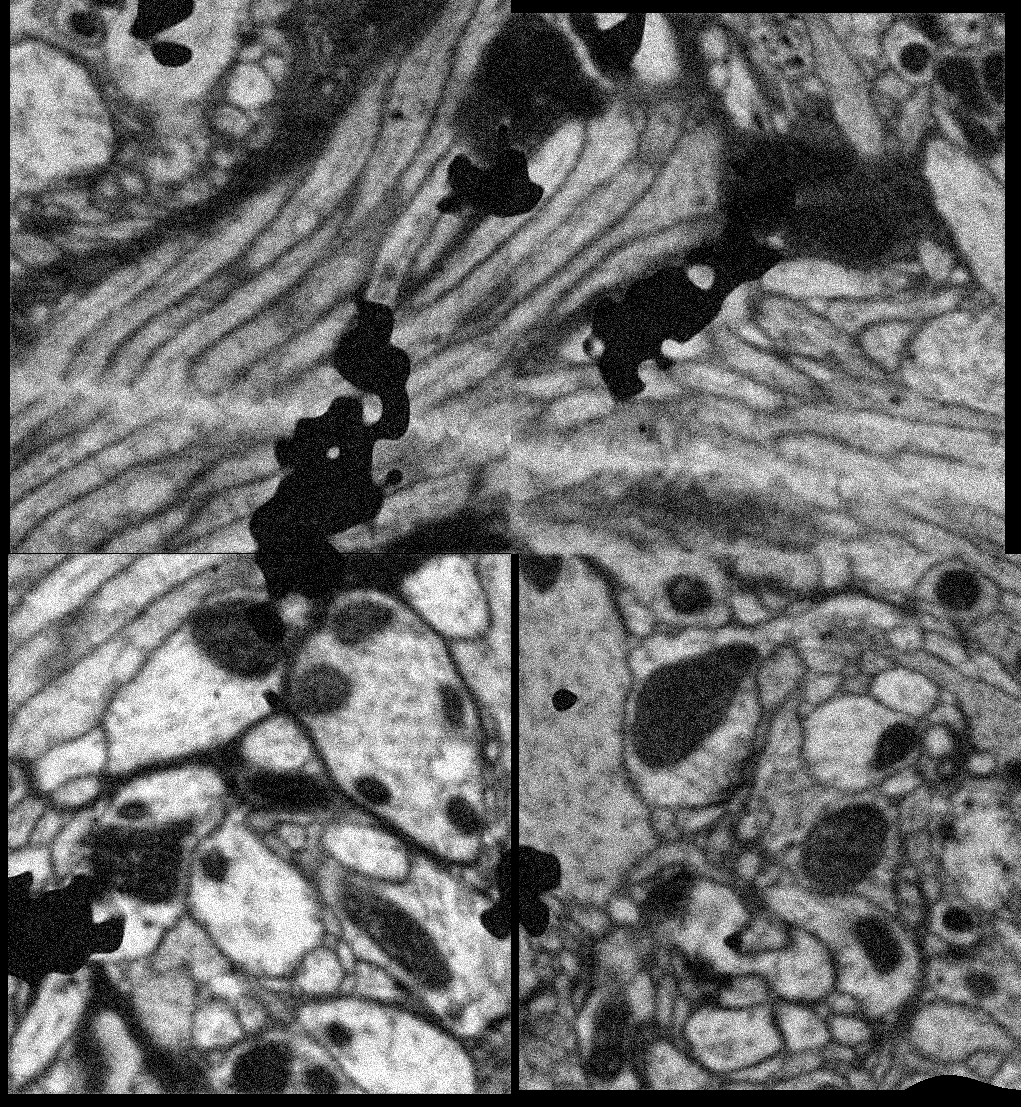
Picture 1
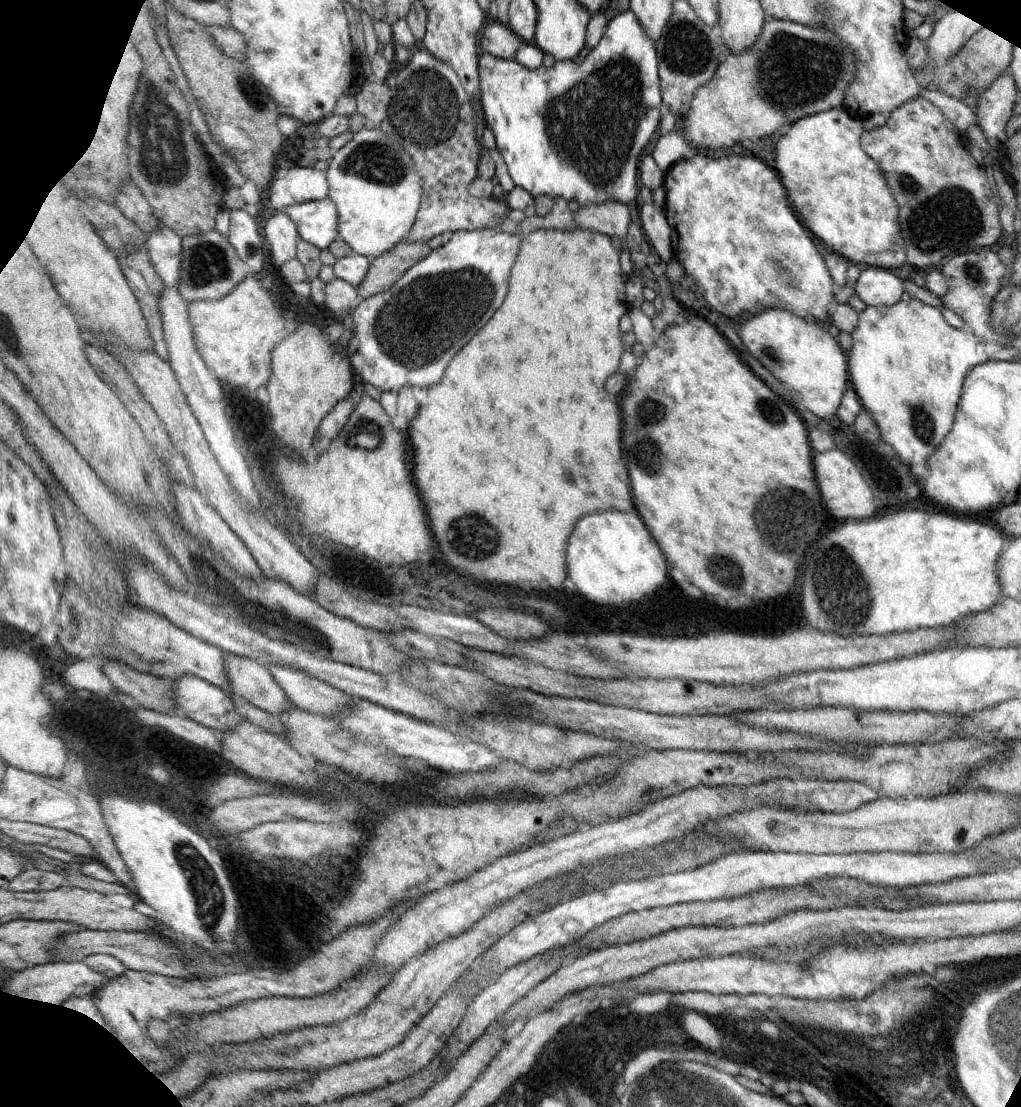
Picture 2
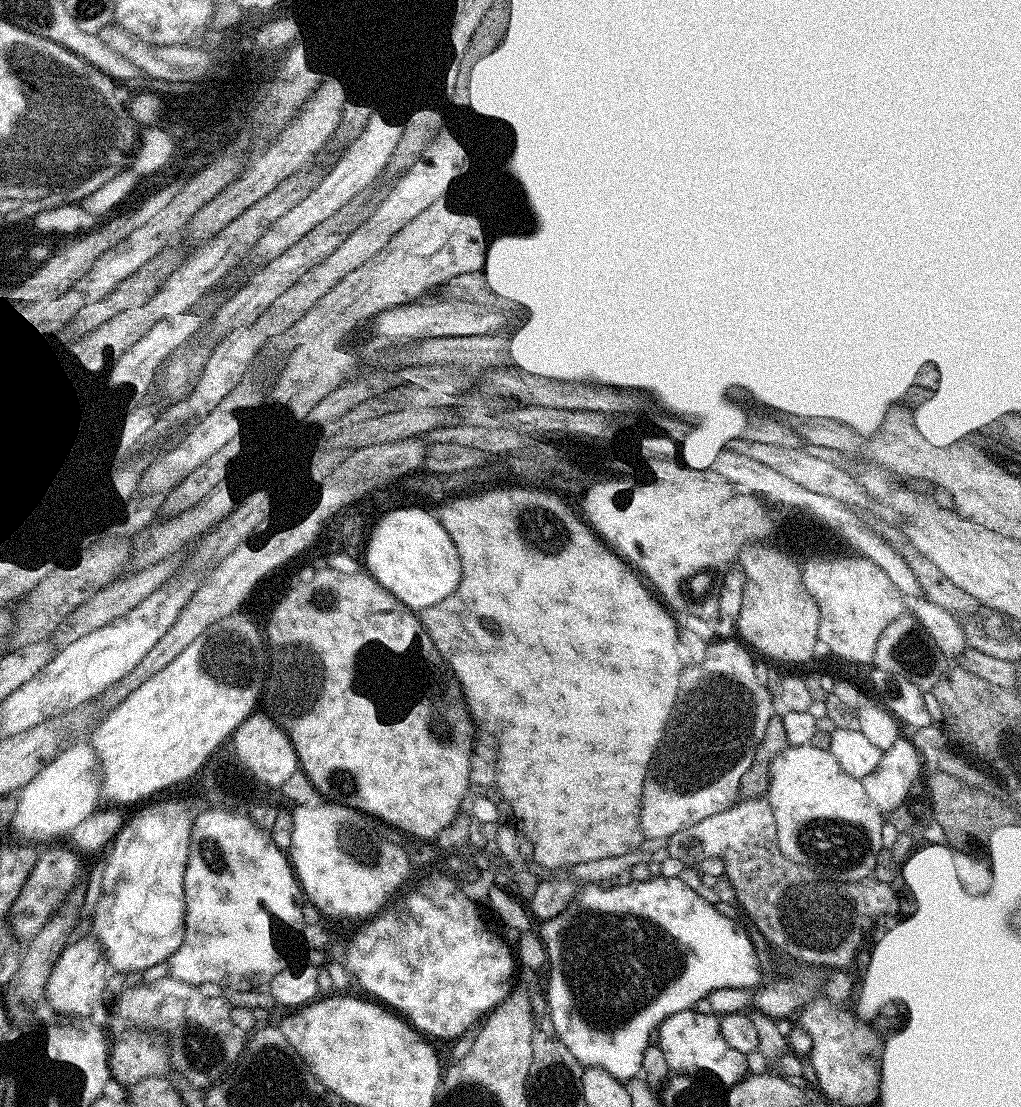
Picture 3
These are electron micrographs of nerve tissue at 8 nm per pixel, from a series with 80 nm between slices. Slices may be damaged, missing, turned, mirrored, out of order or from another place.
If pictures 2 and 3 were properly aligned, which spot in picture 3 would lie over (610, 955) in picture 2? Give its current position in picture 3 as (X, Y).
(219, 228)

